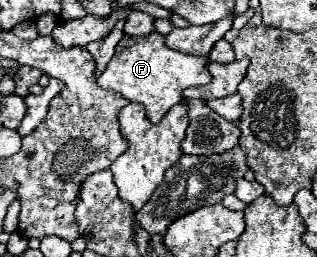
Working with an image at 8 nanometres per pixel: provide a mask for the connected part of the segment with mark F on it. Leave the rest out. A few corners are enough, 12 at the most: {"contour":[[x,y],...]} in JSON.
{"contour":[[124,36],[96,82],[158,124],[208,60]]}

